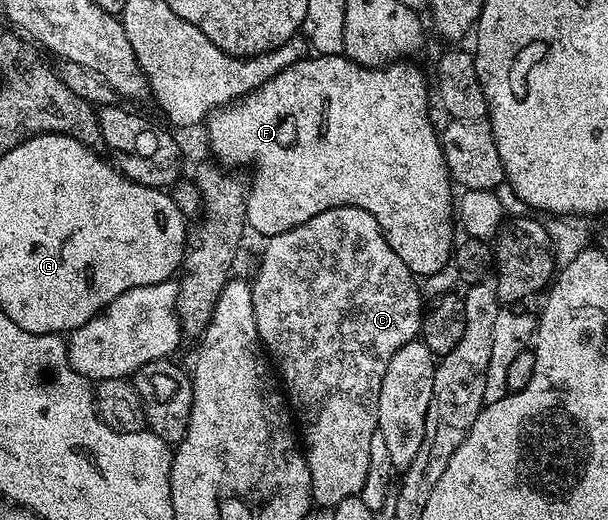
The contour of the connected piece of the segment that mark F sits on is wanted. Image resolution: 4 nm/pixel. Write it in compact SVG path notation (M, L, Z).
M320 54L317 56L309 56L310 58L302 58L299 62L294 62L289 66L289 64L283 65L282 71L280 71L276 76L272 76L272 80L268 80L259 90L253 90L250 94L246 94L243 98L238 99L236 102L230 103L229 106L222 107L221 110L215 110L213 114L210 115L208 121L205 123L204 129L206 129L206 138L210 141L210 150L215 159L223 167L226 168L238 168L234 166L254 166L254 179L249 179L248 182L248 193L246 195L246 221L248 223L249 229L251 231L255 230L258 234L266 234L265 236L273 236L276 234L283 234L288 232L292 228L296 228L300 224L304 224L308 220L312 220L312 216L316 216L320 212L325 210L331 210L337 206L355 206L356 208L364 208L372 216L376 216L376 220L380 224L380 228L384 232L384 240L388 240L388 244L392 244L392 252L396 252L396 256L400 256L400 260L404 260L404 264L408 264L408 268L416 276L425 276L428 274L435 274L441 270L447 269L448 263L452 258L452 247L456 242L456 235L454 236L454 230L450 227L450 218L452 222L452 203L456 198L456 190L452 185L452 179L450 176L450 170L446 167L446 161L442 155L442 144L440 141L439 131L434 130L434 126L430 123L430 98L432 102L432 94L426 91L426 78L417 70L414 66L409 66L411 63L406 60L399 60L396 62L391 62L388 66L361 66L352 61L352 59L346 57L345 54Z

